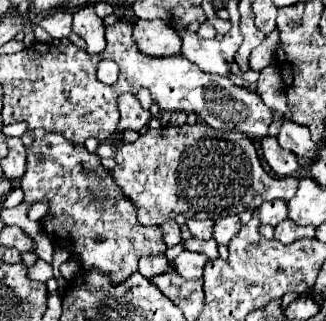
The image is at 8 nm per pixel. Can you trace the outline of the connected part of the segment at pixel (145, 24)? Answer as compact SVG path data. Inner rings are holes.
M138 19L134 23L134 39L140 51L150 57L180 55L180 47L182 47L180 37L162 19L152 19L152 21Z

